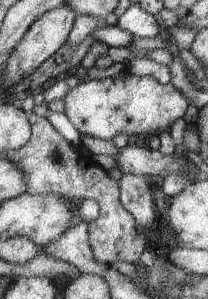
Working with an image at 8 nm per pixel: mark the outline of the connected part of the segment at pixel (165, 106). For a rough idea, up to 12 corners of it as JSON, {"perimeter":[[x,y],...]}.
{"perimeter":[[125,69],[64,97],[81,135],[147,141],[185,116],[172,84]]}

